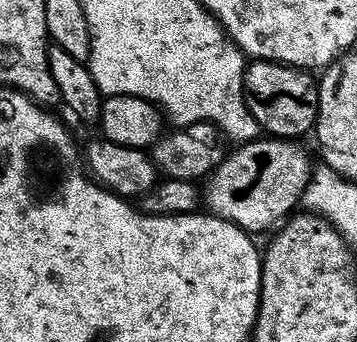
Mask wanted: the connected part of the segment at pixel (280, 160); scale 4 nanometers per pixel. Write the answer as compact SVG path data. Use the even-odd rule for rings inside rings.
M265 137L239 147L237 154L229 153L224 163L207 179L206 206L213 215L232 222L252 236L259 236L263 230L279 227L293 213L292 209L301 205L308 183L312 181L313 167L308 166L308 158L296 147L292 140Z

